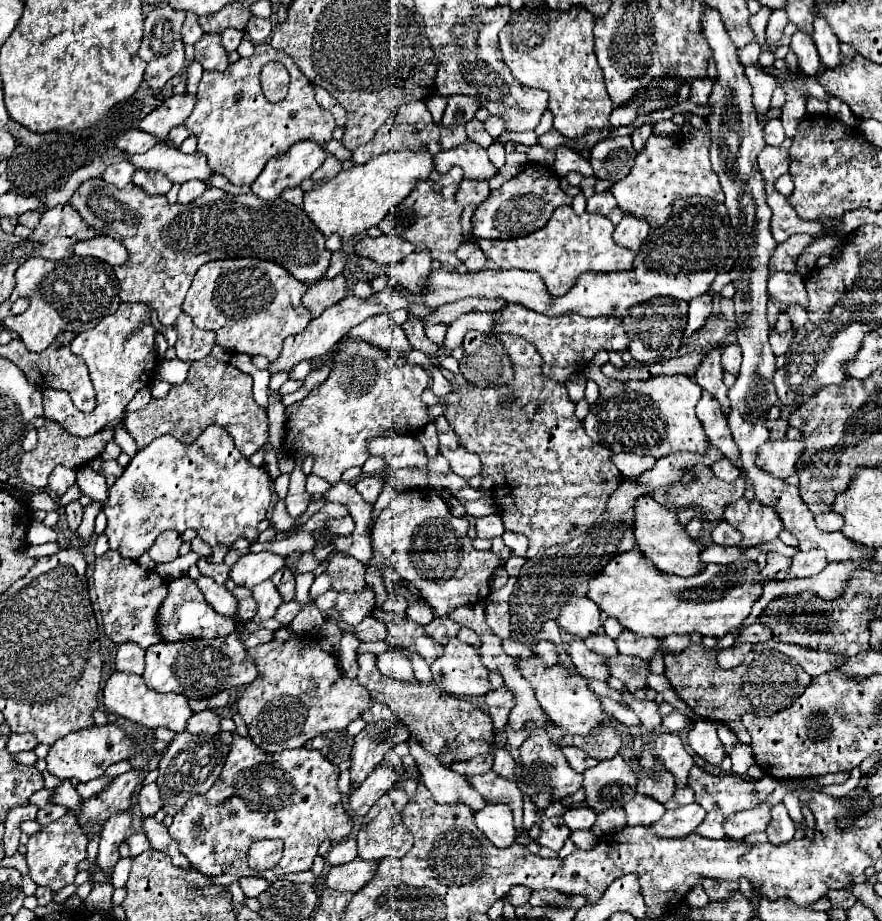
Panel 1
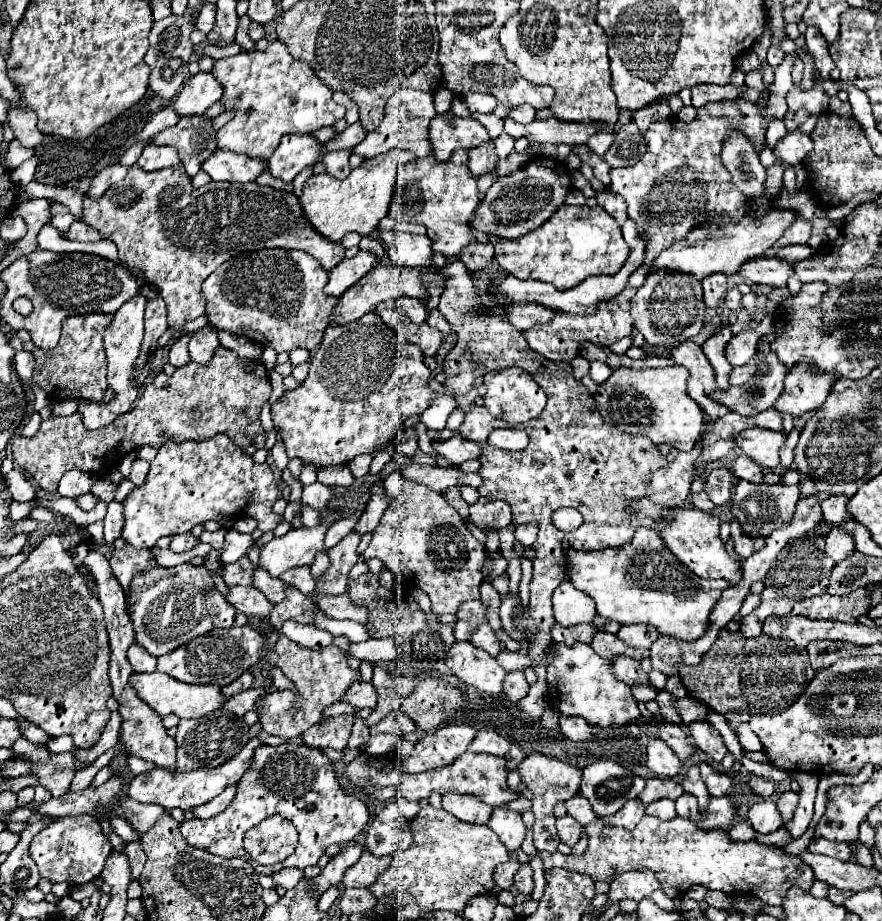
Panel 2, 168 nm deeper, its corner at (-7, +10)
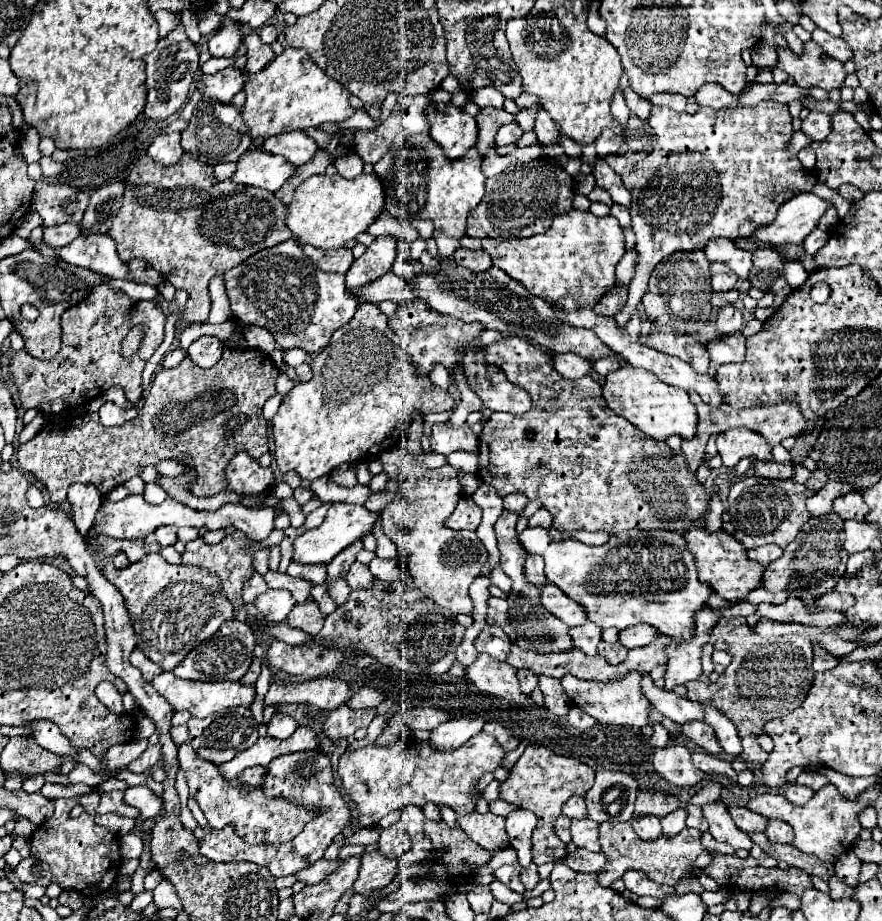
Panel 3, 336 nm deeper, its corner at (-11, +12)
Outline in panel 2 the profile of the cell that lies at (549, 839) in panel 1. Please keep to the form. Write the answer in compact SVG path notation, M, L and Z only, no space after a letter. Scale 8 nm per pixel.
M565 815L561 819L557 819L557 831L559 831L559 837L565 845L573 847L579 839L581 839L581 831L583 827L571 817L571 815Z

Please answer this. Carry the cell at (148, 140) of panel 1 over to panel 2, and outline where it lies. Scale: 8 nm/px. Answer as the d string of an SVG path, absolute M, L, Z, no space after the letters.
M185 115L175 127L157 133L153 143L175 147L189 177L195 177L201 171L203 159L207 159L211 151L219 149L215 143L213 121L203 115Z

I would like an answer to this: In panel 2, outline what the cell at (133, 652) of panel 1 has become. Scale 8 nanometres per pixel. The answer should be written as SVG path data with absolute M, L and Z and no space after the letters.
M133 643L127 651L127 659L133 667L135 673L151 673L157 667L157 659L151 657L143 647L139 647L137 643Z

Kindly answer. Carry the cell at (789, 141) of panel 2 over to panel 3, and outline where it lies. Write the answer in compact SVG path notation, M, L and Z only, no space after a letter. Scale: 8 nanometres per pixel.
M811 111L809 117L803 119L801 131L805 135L809 135L813 141L823 141L823 137L827 137L827 133L831 131L831 123L829 123L829 115L827 113L815 113Z

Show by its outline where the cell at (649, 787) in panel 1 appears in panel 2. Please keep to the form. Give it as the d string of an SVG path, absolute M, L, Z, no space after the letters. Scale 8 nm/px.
M653 777L653 779L647 779L647 785L643 789L643 793L637 795L637 799L645 805L657 801L657 799L679 799L683 795L683 787L673 781L673 779L661 779L661 777Z

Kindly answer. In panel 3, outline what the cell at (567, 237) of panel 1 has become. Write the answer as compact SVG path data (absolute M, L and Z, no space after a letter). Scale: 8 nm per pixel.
M571 209L555 217L551 227L545 233L523 241L499 241L499 239L483 239L483 251L487 251L493 259L493 265L503 269L507 275L523 283L523 287L547 301L563 305L563 309L575 309L575 305L595 305L595 301L605 295L615 283L615 267L625 255L625 237L619 221L615 217L595 217L591 211L577 211Z

